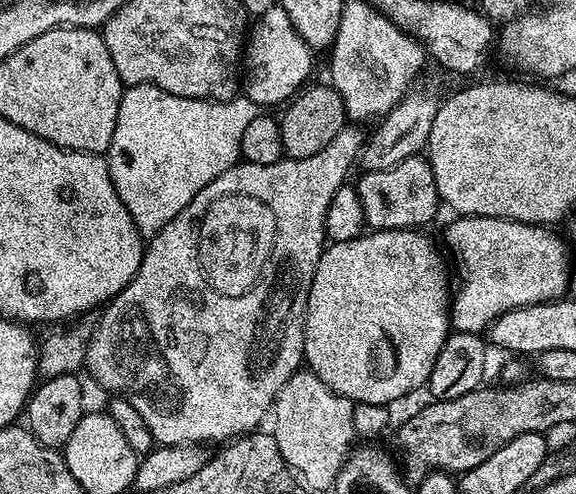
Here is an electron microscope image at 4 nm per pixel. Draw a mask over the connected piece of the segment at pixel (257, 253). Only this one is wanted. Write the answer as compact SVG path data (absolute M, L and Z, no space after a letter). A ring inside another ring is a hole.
M348 126L341 130L341 134L337 134L337 138L333 138L333 142L329 142L329 146L325 146L325 150L317 150L317 154L313 154L309 158L301 158L293 160L284 158L273 162L272 164L248 164L240 162L234 168L225 170L225 174L221 174L213 182L209 182L209 186L205 186L205 190L201 190L201 194L197 194L197 198L193 198L193 202L189 202L189 206L185 206L185 210L181 210L181 214L177 214L177 218L173 218L173 222L165 225L160 232L150 237L149 243L146 245L143 261L137 270L135 277L129 281L116 296L102 309L103 317L91 329L91 340L87 343L87 351L85 353L86 371L91 371L91 376L103 388L115 392L116 397L128 400L133 406L133 410L137 410L137 414L141 414L141 418L145 422L145 426L151 432L151 439L159 446L182 446L185 444L194 444L196 446L218 445L220 442L230 442L238 437L246 436L247 433L256 431L260 427L259 424L263 419L268 419L269 413L272 411L277 394L281 390L281 386L285 386L285 382L289 382L289 378L294 372L300 371L301 365L304 363L303 358L303 320L307 317L307 295L309 294L309 286L313 282L313 274L317 270L317 262L321 258L327 240L327 231L325 230L325 214L329 210L329 202L333 202L333 194L337 194L337 190L348 179L347 175L351 172L351 167L357 164L363 151L365 143L365 132L362 127Z

